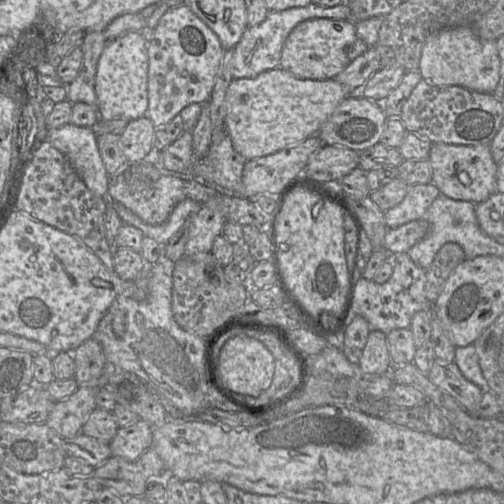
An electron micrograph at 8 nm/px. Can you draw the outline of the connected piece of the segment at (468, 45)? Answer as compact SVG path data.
M469 27L436 30L428 35L422 48L419 72L435 86L462 86L493 93L500 79L500 57L496 40L484 39Z

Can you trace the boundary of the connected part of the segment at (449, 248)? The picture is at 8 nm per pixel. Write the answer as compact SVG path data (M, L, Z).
M450 242L440 248L425 270L425 293L429 302L435 302L450 273L464 260L465 253L459 244Z

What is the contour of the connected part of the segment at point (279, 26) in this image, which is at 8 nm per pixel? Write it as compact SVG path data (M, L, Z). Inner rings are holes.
M311 3L305 7L293 7L282 11L269 11L266 19L253 27L247 27L235 45L232 59L233 79L254 78L260 73L279 67L282 48L290 32L301 22L314 18L350 21L350 9L344 3L322 7Z

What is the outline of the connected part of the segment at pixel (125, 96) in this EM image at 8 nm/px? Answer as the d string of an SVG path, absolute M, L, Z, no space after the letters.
M128 31L105 45L96 66L95 93L102 120L146 116L148 109L148 42L138 31Z

